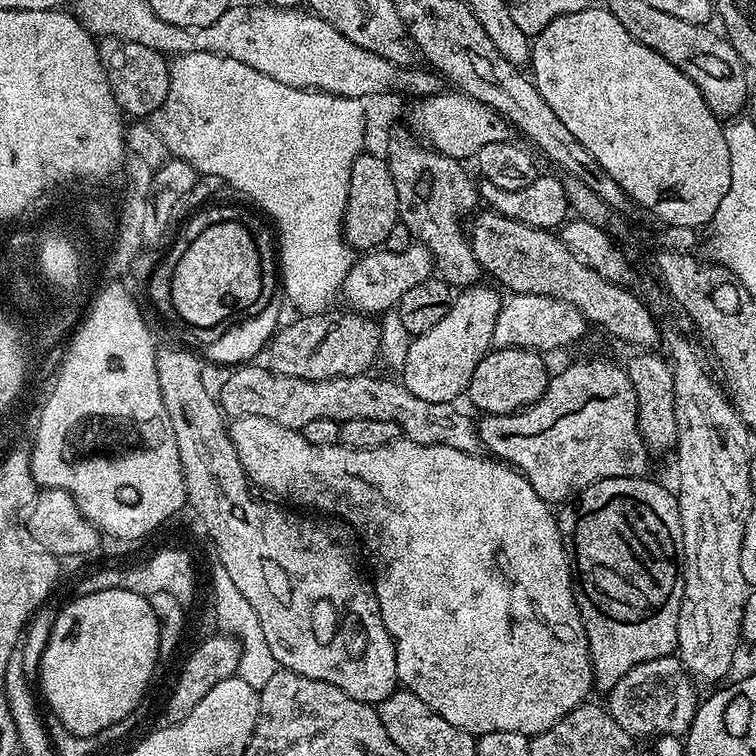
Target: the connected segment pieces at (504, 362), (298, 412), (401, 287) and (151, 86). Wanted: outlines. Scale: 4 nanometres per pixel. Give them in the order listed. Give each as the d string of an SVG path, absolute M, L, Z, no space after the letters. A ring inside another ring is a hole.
M496 348L495 350L489 351L487 356L482 358L482 362L478 362L478 370L474 370L474 378L470 378L468 383L468 390L466 393L466 400L469 400L474 407L477 408L477 413L487 414L489 416L497 416L498 414L506 414L507 416L512 415L514 412L519 412L528 407L529 404L533 404L538 398L542 398L542 394L548 389L548 381L550 379L550 371L544 365L545 357L539 352L534 352L530 348Z
M249 362L233 367L226 378L226 386L222 386L218 403L228 418L238 416L257 416L270 418L270 422L278 422L278 426L302 430L306 422L315 422L318 418L331 420L353 420L354 418L374 418L378 422L394 422L401 430L403 439L413 440L422 446L450 446L454 450L476 452L481 447L478 424L471 420L455 403L426 402L426 398L418 398L418 394L410 394L399 379L383 380L380 376L365 374L363 376L339 376L329 380L307 380L306 378L286 378L286 374L273 372L263 363Z
M412 242L406 250L397 253L390 253L385 250L368 250L361 258L353 259L352 268L346 274L342 289L343 299L348 299L347 307L361 314L388 314L399 305L402 294L406 294L413 286L418 286L418 282L426 282L434 272L432 256L423 244Z
M103 37L98 44L102 70L110 82L110 90L121 113L130 118L151 118L166 102L170 86L170 64L164 53L150 50L150 46L138 46L138 42Z

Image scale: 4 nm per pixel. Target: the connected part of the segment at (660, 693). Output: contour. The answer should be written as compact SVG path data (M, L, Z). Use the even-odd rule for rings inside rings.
M679 655L659 656L653 660L634 666L607 693L606 707L608 712L634 738L650 736L656 738L663 733L683 737L696 717L698 699L696 688L688 671L684 668Z

